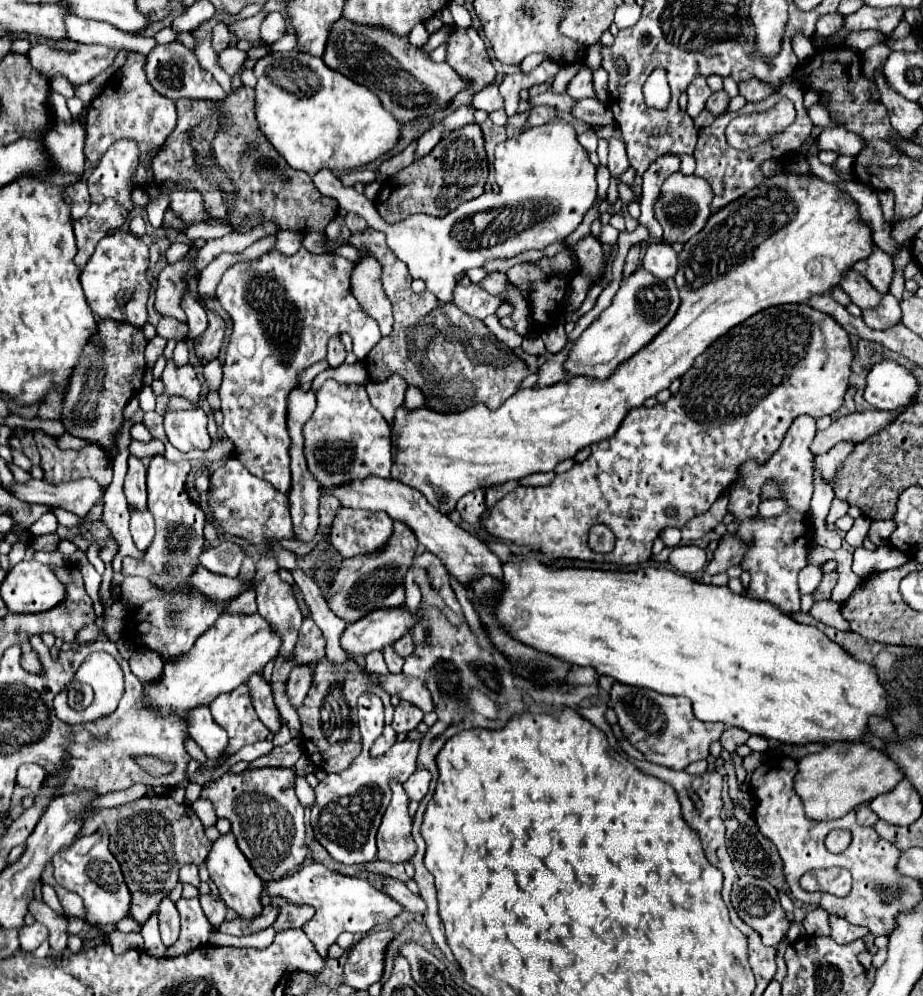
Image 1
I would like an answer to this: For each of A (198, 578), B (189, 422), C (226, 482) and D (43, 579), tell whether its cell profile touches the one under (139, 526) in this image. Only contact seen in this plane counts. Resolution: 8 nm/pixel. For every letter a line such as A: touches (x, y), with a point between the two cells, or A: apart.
A: apart
B: apart
C: apart
D: apart

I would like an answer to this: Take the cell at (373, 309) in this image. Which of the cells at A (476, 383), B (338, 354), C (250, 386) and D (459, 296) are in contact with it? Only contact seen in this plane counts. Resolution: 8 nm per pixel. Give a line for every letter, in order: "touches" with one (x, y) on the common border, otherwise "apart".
A: touches (383, 291)
B: apart
C: touches (360, 304)
D: apart

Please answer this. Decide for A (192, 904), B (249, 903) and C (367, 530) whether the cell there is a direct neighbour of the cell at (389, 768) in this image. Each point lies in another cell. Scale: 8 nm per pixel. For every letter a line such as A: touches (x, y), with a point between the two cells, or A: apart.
A: apart
B: apart
C: apart

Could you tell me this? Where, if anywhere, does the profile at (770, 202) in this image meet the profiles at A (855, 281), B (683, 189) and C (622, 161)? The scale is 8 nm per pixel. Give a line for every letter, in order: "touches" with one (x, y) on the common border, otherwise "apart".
A: touches (844, 273)
B: touches (699, 231)
C: apart

